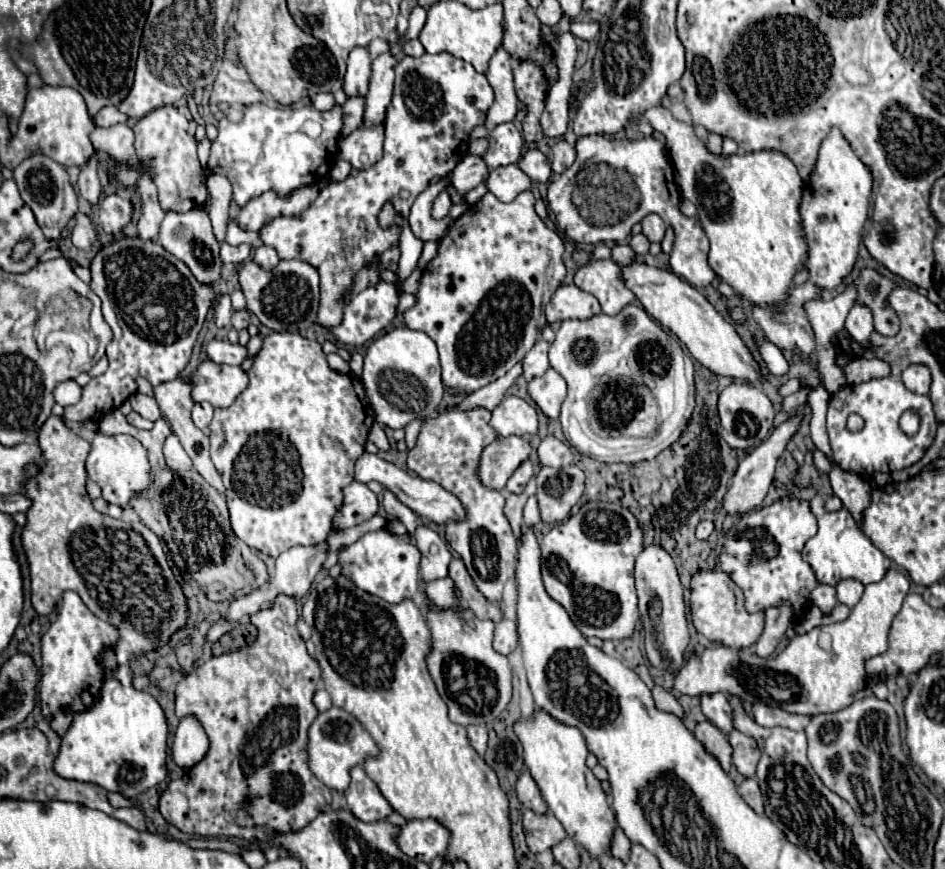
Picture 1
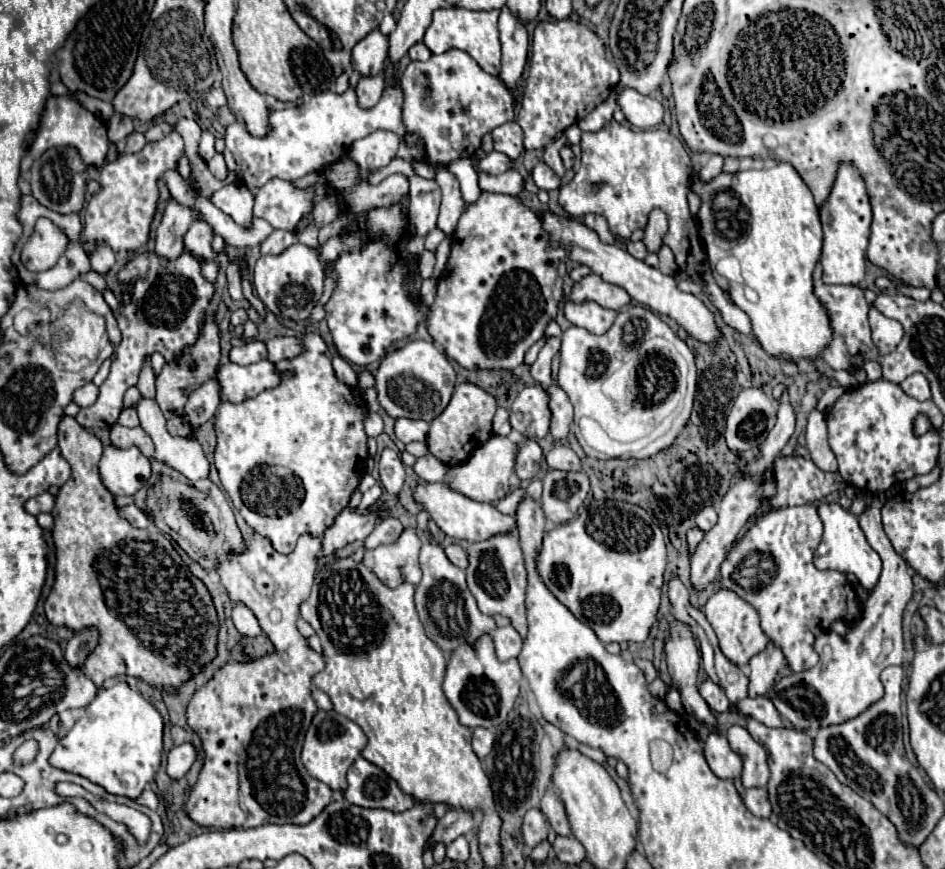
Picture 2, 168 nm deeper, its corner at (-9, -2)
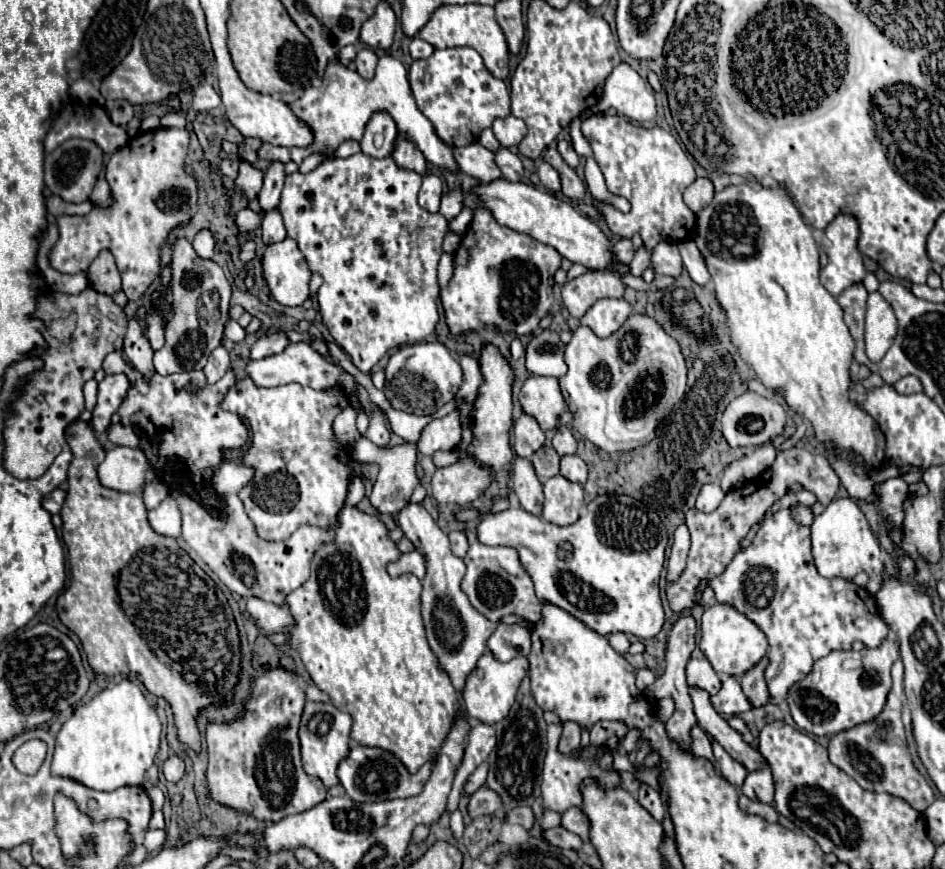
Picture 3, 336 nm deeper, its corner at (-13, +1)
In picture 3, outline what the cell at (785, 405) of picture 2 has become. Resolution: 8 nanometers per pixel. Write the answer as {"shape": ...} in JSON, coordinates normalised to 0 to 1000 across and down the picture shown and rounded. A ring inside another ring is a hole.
{"shape":[[[814,509],[814,511],[807,511],[807,513],[799,516],[797,520],[790,520],[786,527],[774,532],[767,539],[765,550],[763,550],[765,566],[771,566],[771,564],[784,559],[788,552],[801,550],[805,543],[810,543],[818,534],[820,525],[822,525],[822,518]]]}

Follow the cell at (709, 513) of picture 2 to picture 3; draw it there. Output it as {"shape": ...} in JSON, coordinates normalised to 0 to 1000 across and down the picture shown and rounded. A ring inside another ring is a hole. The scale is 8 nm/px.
{"shape":[[[744,557],[744,562],[740,564],[735,585],[742,589],[754,589],[763,580],[765,571],[767,571],[767,566],[763,564],[761,557]]]}

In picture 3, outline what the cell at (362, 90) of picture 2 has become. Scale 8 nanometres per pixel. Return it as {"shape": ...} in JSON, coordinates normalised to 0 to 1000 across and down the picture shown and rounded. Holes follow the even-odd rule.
{"shape":[[[382,55],[382,58],[378,60],[378,67],[376,67],[378,83],[380,83],[384,90],[395,90],[399,69],[401,69],[401,67],[399,67],[397,58],[393,58],[393,55]]]}

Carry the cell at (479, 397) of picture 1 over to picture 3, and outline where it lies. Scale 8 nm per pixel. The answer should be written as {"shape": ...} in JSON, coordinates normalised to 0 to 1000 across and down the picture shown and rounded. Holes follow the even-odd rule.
{"shape":[[[638,343],[630,348],[615,366],[617,375],[623,375],[634,389],[642,389],[653,382],[659,371],[668,364],[668,350],[659,343]]]}

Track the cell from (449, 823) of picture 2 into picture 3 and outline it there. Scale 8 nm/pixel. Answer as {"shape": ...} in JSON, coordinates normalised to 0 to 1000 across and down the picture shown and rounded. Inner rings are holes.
{"shape":[[[513,902],[496,921],[496,937],[498,937],[498,941],[505,941],[509,937],[524,937],[524,934],[530,934],[530,932],[532,932],[532,923]]]}

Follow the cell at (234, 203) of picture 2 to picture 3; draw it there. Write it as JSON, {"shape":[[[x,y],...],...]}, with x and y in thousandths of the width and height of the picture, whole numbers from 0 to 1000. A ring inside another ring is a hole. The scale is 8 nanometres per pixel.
{"shape":[[[253,184],[253,205],[249,212],[255,216],[255,221],[261,226],[261,230],[272,228],[276,214],[278,214],[278,196],[266,191],[259,184]]]}

